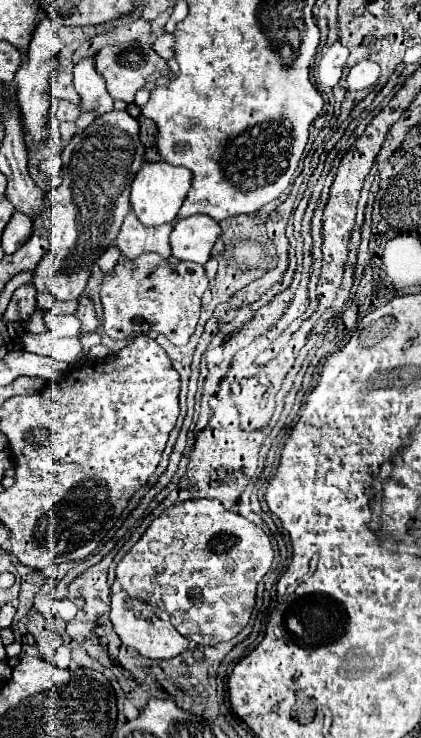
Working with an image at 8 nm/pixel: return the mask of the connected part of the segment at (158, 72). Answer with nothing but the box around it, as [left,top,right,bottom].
[95,43,169,103]

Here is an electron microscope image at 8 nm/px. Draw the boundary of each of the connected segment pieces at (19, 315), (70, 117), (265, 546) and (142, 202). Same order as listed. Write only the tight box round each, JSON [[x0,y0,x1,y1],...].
[[3,283,37,323],[51,99,81,123],[115,499,273,647],[131,161,193,227]]

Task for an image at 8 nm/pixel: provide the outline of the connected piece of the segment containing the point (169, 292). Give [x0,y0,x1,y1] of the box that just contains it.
[99,253,209,345]

